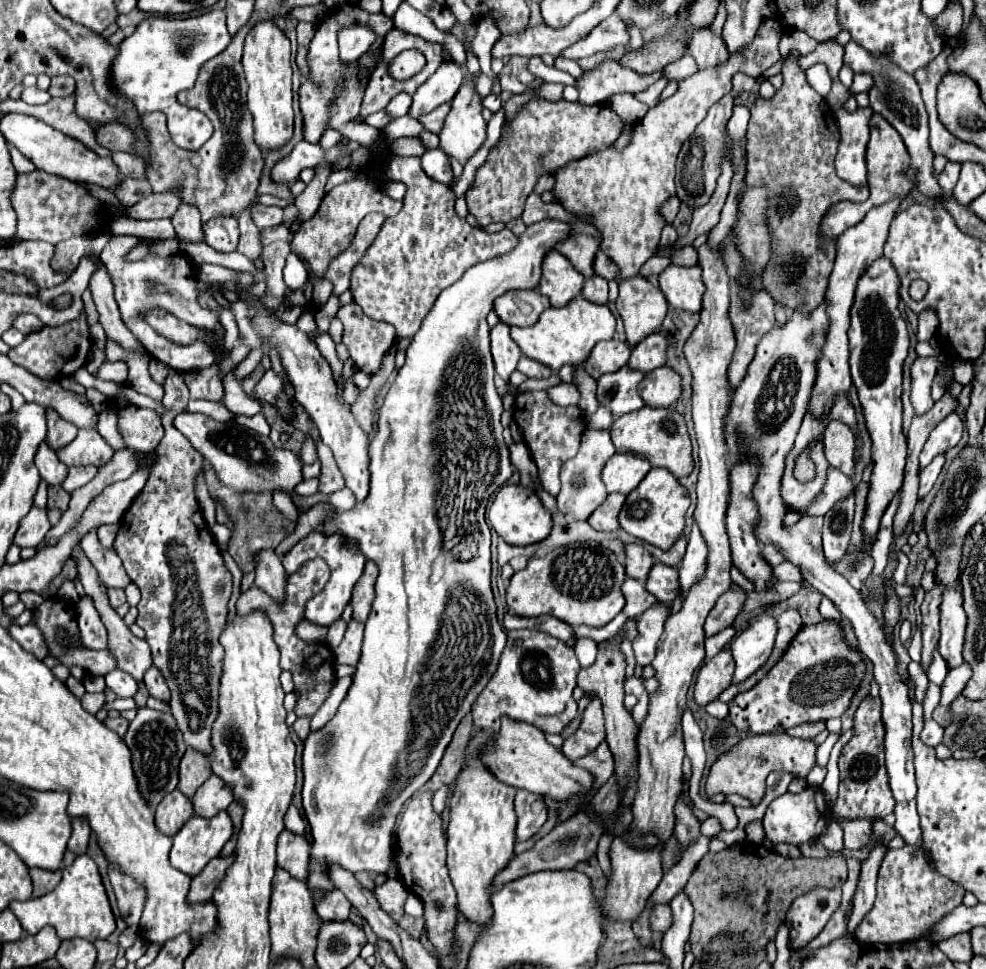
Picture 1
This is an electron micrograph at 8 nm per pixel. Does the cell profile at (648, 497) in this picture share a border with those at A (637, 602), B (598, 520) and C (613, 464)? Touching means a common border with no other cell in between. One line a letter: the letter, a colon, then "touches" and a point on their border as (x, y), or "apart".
A: apart
B: touches (620, 512)
C: touches (641, 482)

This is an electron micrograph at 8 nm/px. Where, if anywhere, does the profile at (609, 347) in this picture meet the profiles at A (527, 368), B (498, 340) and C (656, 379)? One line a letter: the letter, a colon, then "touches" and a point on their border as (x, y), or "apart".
A: apart
B: apart
C: apart

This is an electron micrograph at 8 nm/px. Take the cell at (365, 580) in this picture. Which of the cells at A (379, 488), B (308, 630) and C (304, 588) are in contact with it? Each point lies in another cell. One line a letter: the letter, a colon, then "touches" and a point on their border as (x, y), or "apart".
A: touches (374, 585)
B: apart
C: apart

